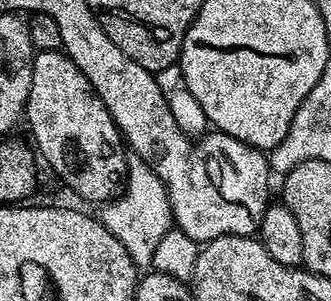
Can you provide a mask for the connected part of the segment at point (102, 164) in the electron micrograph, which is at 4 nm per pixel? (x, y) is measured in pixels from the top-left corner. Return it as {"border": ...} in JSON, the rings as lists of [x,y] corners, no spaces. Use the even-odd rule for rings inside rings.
{"border":[[[63,49],[41,50],[32,55],[32,79],[26,111],[26,123],[37,155],[77,194],[88,202],[103,204],[121,193],[128,173],[129,155],[120,130],[114,124],[106,104],[92,91],[90,80],[70,60]]]}

